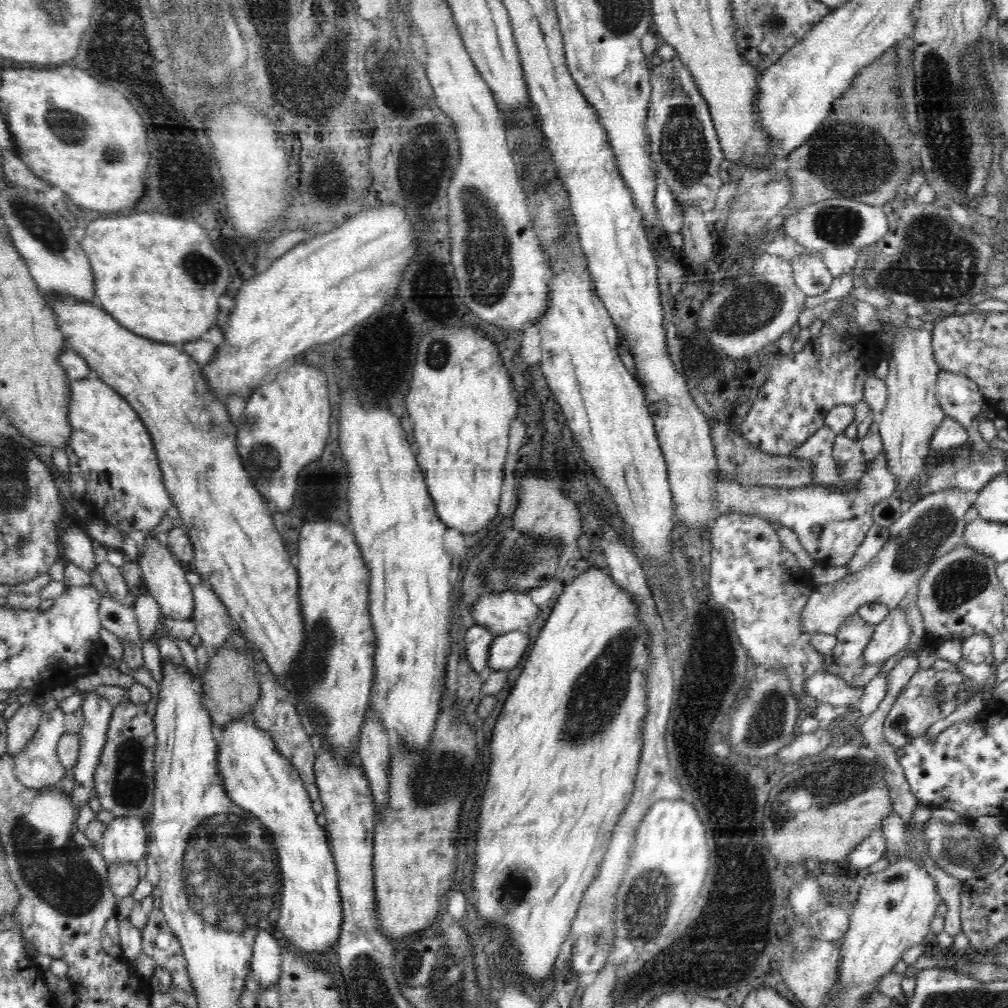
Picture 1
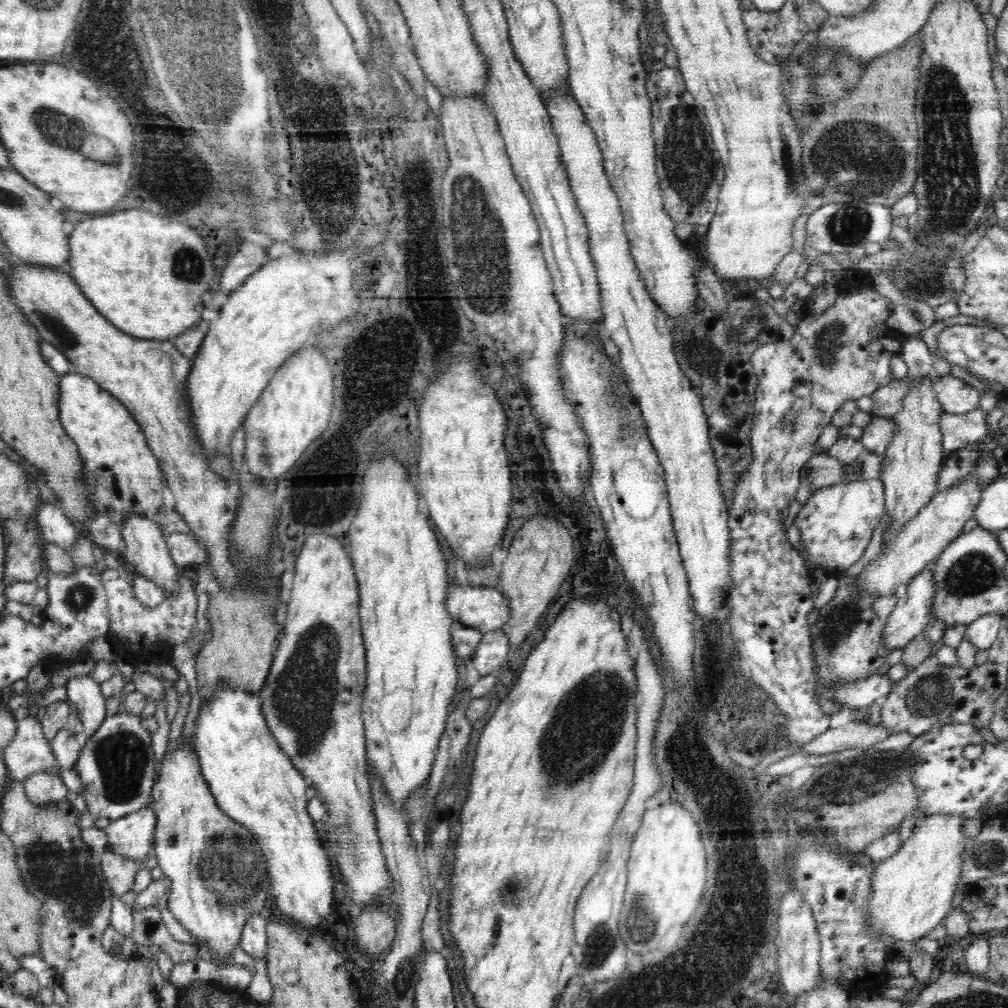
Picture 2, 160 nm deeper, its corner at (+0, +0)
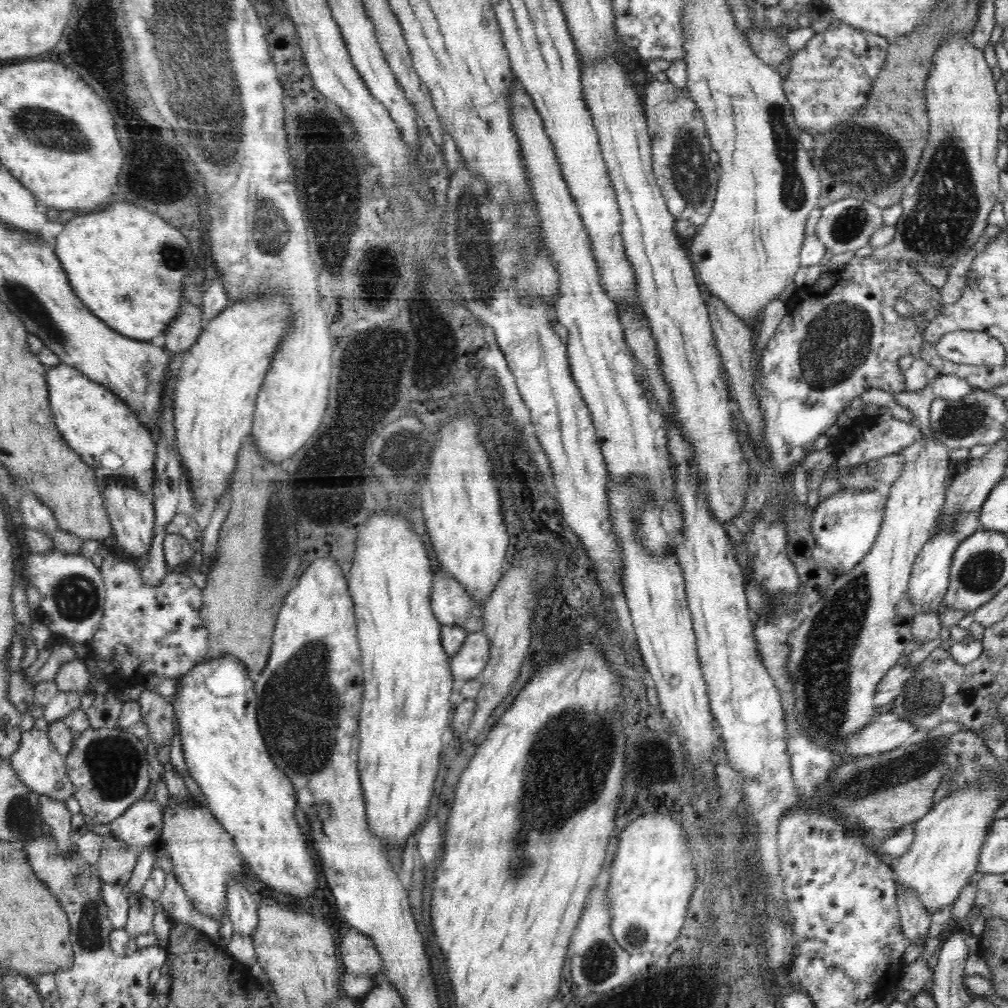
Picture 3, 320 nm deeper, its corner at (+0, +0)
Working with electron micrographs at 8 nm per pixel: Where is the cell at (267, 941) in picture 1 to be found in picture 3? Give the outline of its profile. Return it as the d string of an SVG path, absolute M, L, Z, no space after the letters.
M238 881L227 884L227 913L233 922L233 930L252 938L258 922L257 908L262 897L251 894Z

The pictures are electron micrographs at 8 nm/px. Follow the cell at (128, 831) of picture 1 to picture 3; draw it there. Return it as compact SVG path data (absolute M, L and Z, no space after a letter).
M140 800L131 804L126 812L112 820L109 835L126 844L133 854L143 850L157 850L164 826L164 813L156 801Z

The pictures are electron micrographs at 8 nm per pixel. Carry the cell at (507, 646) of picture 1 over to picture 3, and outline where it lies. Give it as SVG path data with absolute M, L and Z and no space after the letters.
M481 631L468 633L462 648L452 657L451 675L457 684L477 677L490 660L490 642Z

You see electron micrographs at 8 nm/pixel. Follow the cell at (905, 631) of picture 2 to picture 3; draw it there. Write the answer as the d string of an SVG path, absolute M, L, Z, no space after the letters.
M981 510L970 512L970 514L956 514L956 516L946 516L942 526L940 526L940 532L935 536L932 536L928 540L922 551L915 559L912 568L912 575L909 583L909 598L912 603L920 606L920 612L926 611L938 612L938 606L944 600L944 595L947 594L950 585L950 572L952 561L956 550L960 547L962 542L966 541L970 535L978 531L980 526L980 514Z

